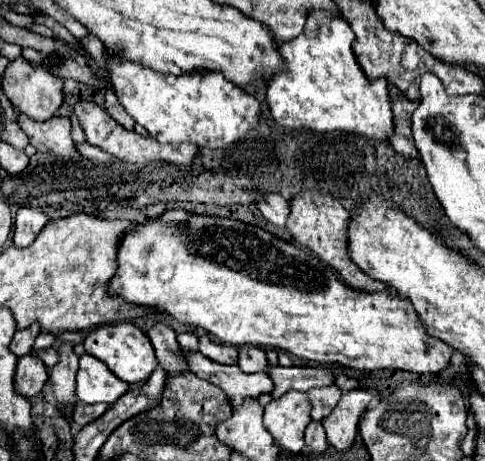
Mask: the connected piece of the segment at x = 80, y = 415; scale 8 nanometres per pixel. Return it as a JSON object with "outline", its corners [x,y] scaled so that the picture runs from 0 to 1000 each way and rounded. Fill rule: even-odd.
{"outline":[[[163,870],[163,874],[155,879],[155,887],[151,887],[146,909],[151,909],[163,926],[171,926],[171,922],[179,922],[179,918],[196,913],[200,905],[208,905],[208,900],[221,892],[221,883],[225,883],[225,879],[216,879],[216,874],[179,879],[179,874],[167,874],[167,870]]]}

